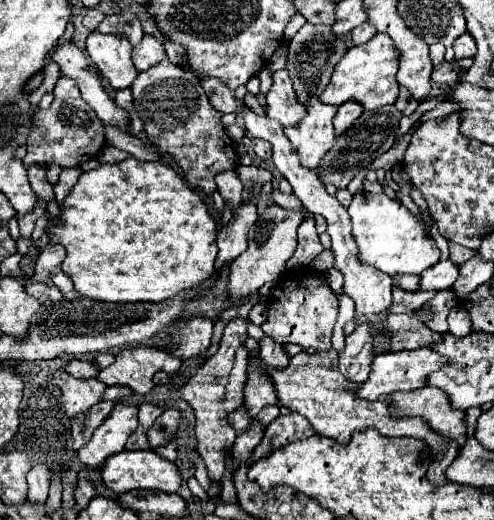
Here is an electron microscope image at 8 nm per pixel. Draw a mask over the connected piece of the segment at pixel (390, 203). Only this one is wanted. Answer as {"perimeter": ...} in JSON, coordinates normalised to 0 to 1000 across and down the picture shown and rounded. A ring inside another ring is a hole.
{"perimeter":[[[723,371],[706,394],[711,413],[711,452],[727,479],[727,502],[735,510],[751,510],[779,529],[812,529],[812,525],[856,525],[872,510],[889,502],[889,479],[877,460],[856,448],[848,425],[828,410],[820,394],[800,383],[787,383],[779,371]]]}

